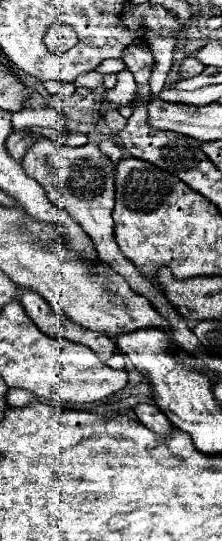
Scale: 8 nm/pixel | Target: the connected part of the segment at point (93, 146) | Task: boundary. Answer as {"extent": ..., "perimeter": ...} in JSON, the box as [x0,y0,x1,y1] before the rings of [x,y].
{"extent":[22,138,196,352],"perimeter":[[[40,138],[34,146],[28,148],[26,156],[22,158],[22,166],[26,176],[38,180],[38,184],[44,186],[48,200],[54,206],[60,206],[60,210],[68,212],[68,216],[72,216],[82,230],[90,236],[90,240],[94,242],[96,250],[98,250],[98,260],[106,266],[110,266],[112,270],[116,270],[120,276],[126,278],[126,282],[130,284],[130,288],[136,294],[146,296],[148,300],[152,300],[154,308],[166,318],[170,320],[172,314],[172,326],[174,326],[174,338],[178,342],[180,348],[192,352],[196,350],[196,336],[192,334],[192,330],[188,328],[186,320],[174,310],[174,306],[166,300],[166,296],[162,296],[156,286],[146,280],[138,268],[120,252],[116,240],[114,240],[114,220],[112,220],[112,208],[114,208],[114,162],[110,162],[108,156],[104,156],[98,148],[98,142],[88,142],[86,146],[80,148],[60,148],[54,146],[50,138]]]}

